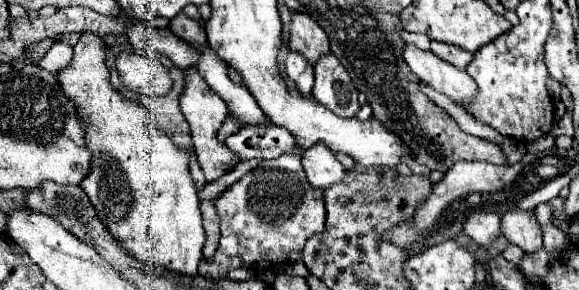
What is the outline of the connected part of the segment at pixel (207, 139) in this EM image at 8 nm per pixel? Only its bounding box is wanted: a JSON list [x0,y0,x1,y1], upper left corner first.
[180,67,240,181]

